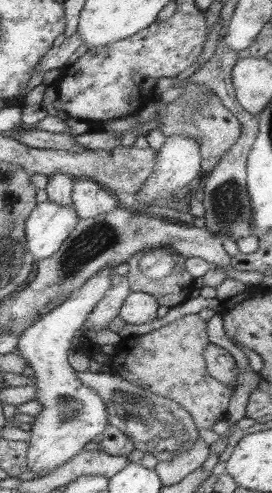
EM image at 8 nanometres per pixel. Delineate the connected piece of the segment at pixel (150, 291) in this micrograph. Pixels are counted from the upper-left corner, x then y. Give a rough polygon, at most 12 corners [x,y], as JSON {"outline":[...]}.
{"outline":[[135,253],[127,265],[133,293],[141,291],[169,309],[185,303],[195,277],[185,271],[185,257],[173,253],[173,271],[145,277]]}

